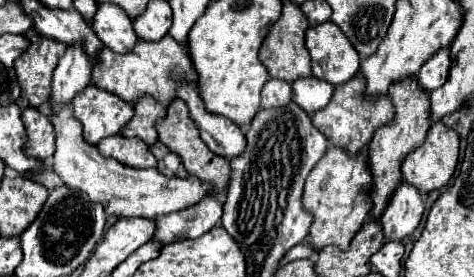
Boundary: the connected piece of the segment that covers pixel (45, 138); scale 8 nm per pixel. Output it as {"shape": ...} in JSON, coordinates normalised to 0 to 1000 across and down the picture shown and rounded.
{"shape":[[[55,386],[46,401],[46,437],[55,451],[59,509],[51,523],[51,552],[80,581],[97,581],[114,560],[114,458],[101,422],[93,422],[80,394]]]}

